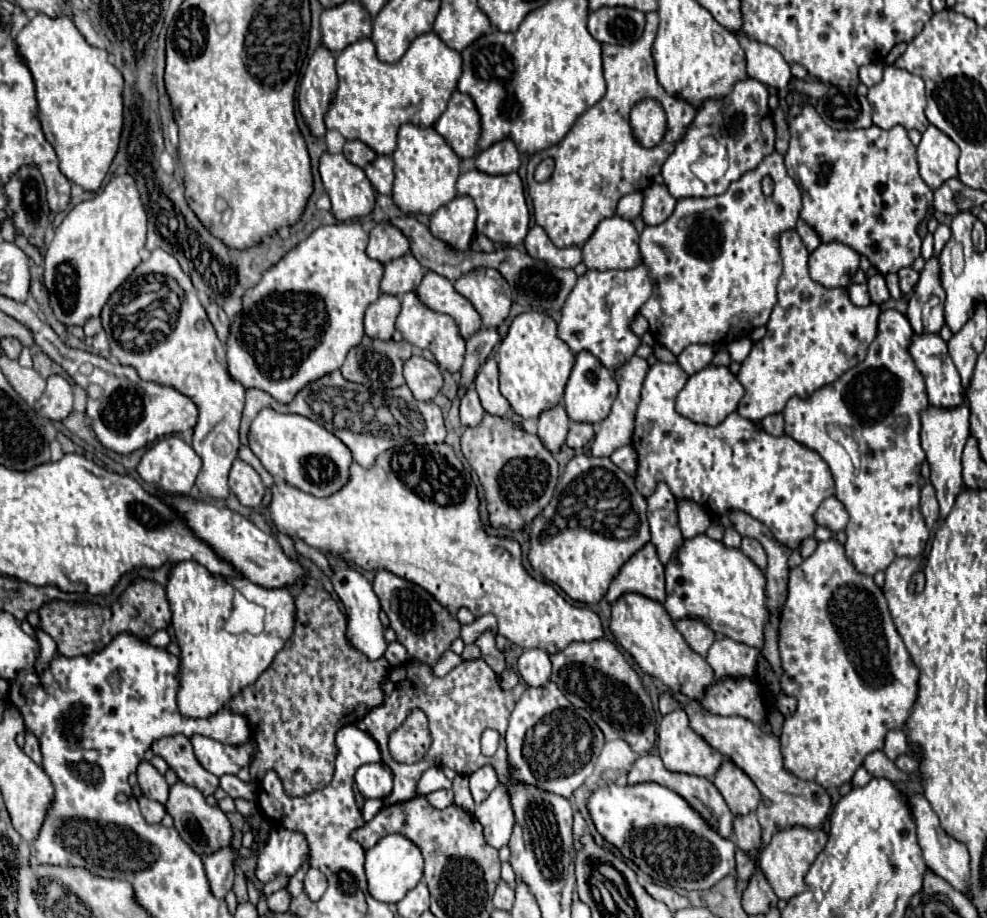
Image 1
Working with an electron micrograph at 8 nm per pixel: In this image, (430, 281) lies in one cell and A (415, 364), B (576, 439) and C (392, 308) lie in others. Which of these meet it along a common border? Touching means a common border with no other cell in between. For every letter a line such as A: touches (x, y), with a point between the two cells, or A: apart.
A: apart
B: apart
C: apart

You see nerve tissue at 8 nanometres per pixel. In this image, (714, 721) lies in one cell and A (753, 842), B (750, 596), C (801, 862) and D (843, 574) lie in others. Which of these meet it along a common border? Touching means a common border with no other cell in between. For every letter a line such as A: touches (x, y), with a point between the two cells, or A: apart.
A: touches (760, 832)
B: apart
C: touches (786, 829)
D: touches (793, 773)

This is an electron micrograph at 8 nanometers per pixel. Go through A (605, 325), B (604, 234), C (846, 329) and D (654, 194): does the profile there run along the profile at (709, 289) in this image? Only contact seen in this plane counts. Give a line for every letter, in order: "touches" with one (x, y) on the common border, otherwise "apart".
A: touches (651, 281)
B: touches (639, 248)
C: touches (781, 272)
D: touches (666, 219)

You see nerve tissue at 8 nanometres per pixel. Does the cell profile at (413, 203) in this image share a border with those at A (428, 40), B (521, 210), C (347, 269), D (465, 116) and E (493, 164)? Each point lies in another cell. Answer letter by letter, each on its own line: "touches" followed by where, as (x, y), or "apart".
A: touches (401, 126)
B: touches (456, 182)
C: apart
D: touches (448, 143)
E: apart

